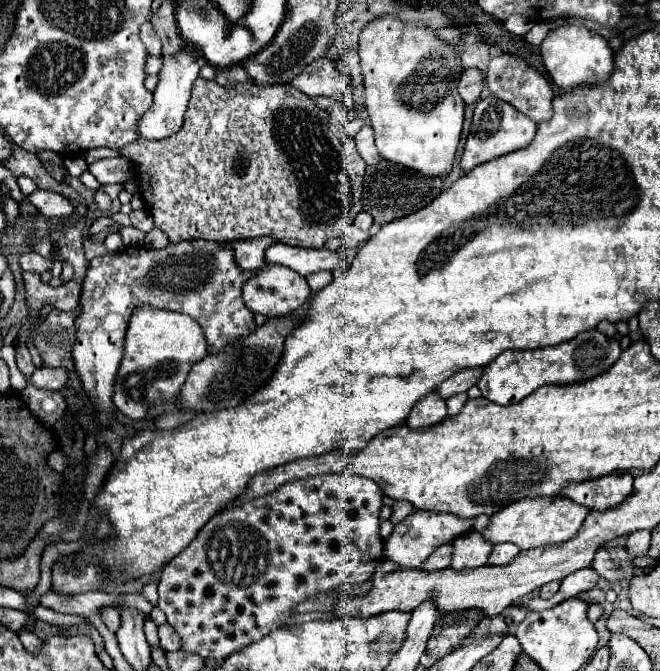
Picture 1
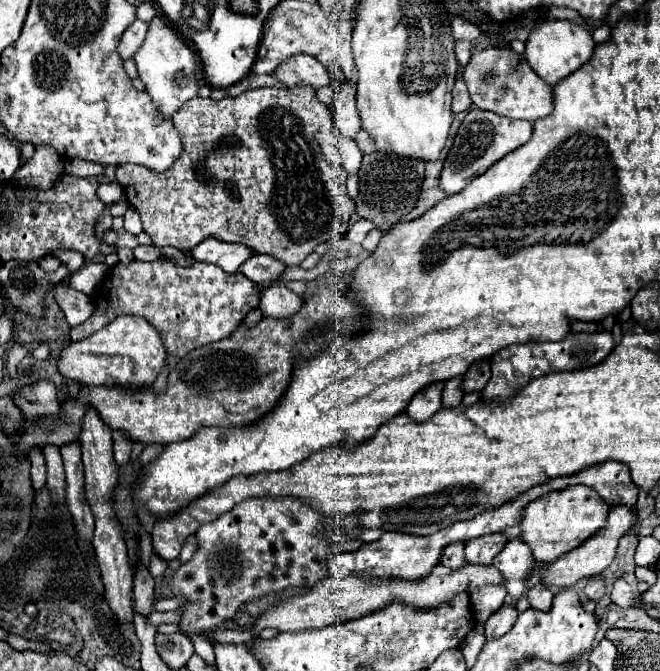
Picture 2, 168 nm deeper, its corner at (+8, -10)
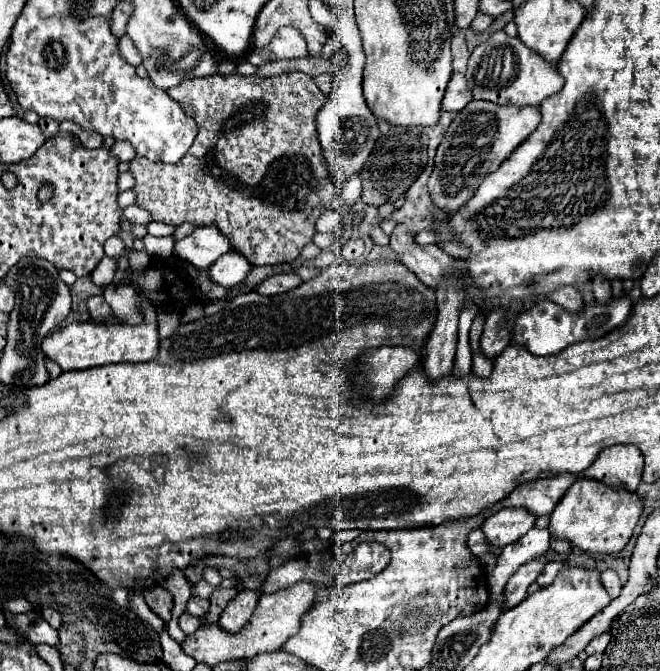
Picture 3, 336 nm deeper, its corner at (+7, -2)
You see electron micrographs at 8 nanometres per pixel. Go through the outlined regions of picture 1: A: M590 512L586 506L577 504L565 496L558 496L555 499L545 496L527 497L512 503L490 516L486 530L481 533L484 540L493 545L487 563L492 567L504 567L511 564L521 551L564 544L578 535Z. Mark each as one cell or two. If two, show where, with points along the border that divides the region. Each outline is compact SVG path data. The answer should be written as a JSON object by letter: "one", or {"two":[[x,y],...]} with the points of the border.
{"A":{"two":[[493,545],[495,543],[510,542],[521,550]]}}

